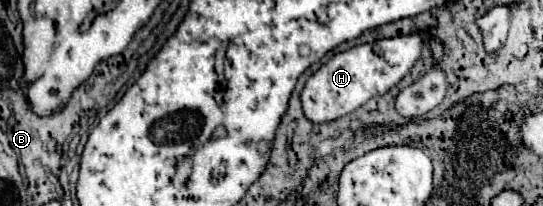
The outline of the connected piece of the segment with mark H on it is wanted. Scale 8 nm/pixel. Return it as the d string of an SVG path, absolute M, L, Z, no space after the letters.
M410 34L410 36L398 36L398 38L384 38L374 44L360 44L346 52L334 54L326 64L320 66L318 72L314 72L304 90L302 90L302 108L308 120L320 124L338 120L362 104L366 104L374 96L382 96L388 90L392 90L414 66L414 62L420 58L424 34Z

